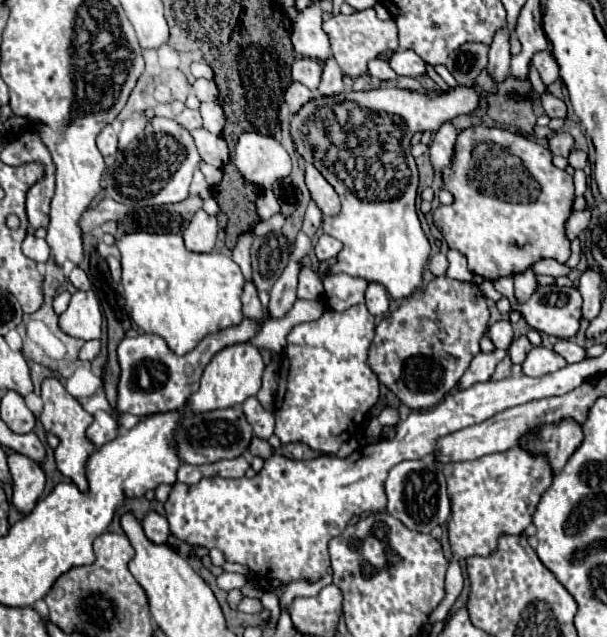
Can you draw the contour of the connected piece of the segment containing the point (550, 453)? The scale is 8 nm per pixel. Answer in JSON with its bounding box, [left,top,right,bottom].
[522,419,583,475]

